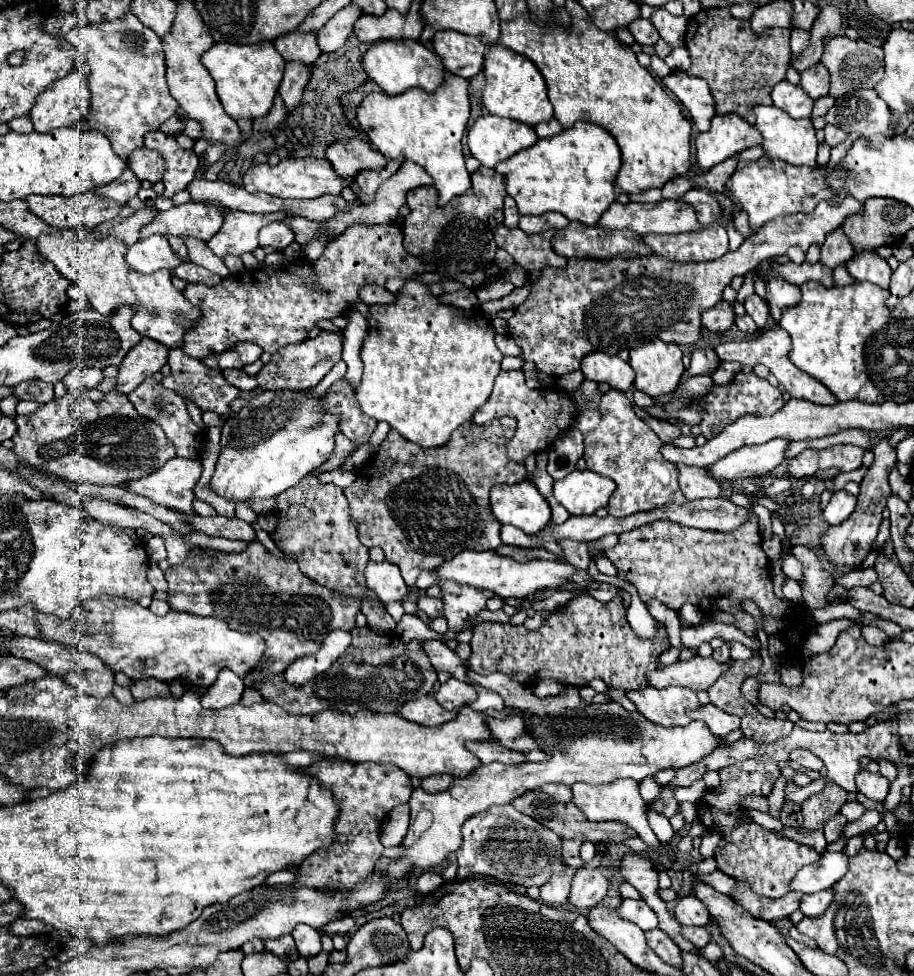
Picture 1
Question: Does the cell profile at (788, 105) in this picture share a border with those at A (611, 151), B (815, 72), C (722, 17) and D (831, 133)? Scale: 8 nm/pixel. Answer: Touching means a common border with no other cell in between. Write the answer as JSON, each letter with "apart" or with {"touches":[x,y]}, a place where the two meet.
{"A":"apart","B":{"touches":[806,92]},"C":{"touches":[772,89]},"D":"apart"}

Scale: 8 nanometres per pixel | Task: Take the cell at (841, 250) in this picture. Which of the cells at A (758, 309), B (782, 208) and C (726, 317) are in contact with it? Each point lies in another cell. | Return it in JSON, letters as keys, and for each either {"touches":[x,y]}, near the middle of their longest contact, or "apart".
{"A":"apart","B":"apart","C":"apart"}

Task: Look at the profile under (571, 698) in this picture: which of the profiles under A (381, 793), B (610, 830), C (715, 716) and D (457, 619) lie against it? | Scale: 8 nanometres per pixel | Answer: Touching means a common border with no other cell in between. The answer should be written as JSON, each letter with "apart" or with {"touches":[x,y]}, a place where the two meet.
{"A":{"touches":[410,795]},"B":{"touches":[524,793]},"C":{"touches":[708,727]},"D":"apart"}

